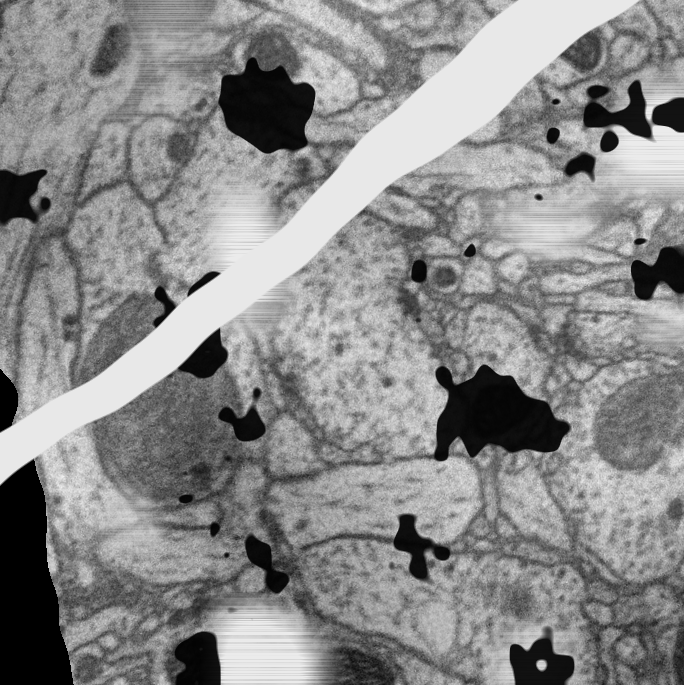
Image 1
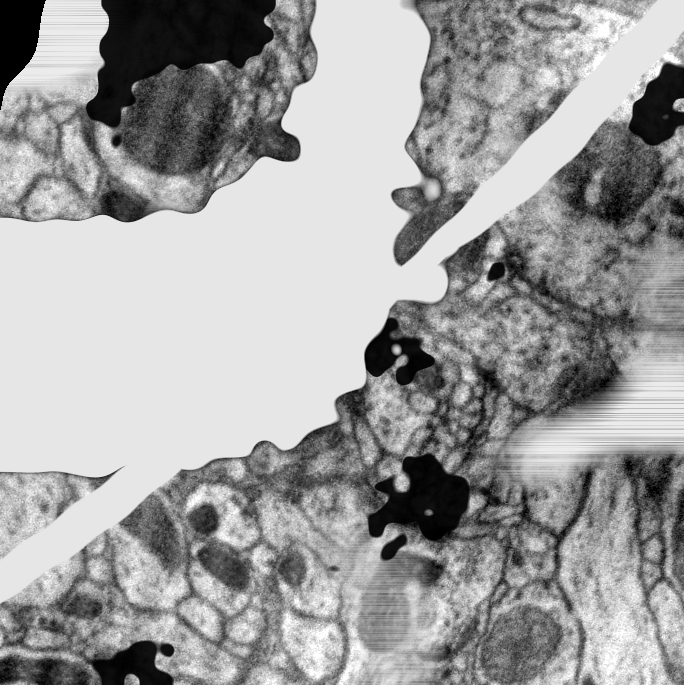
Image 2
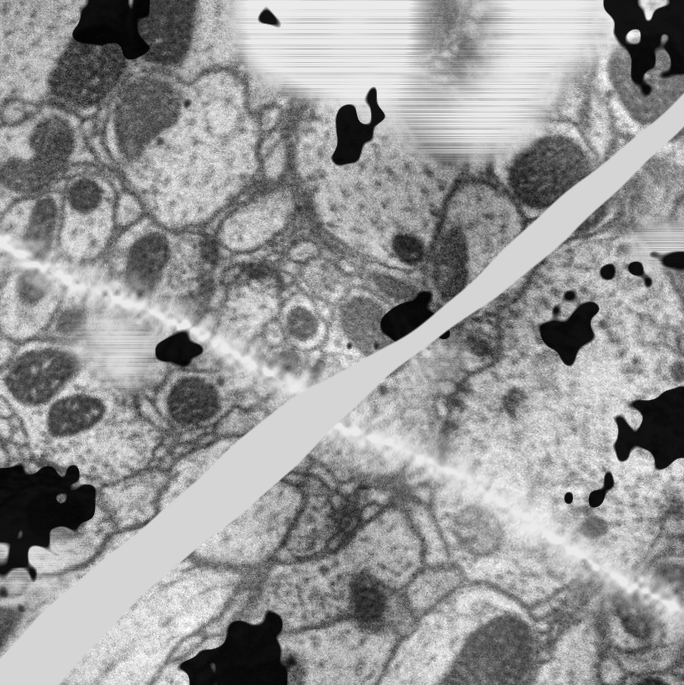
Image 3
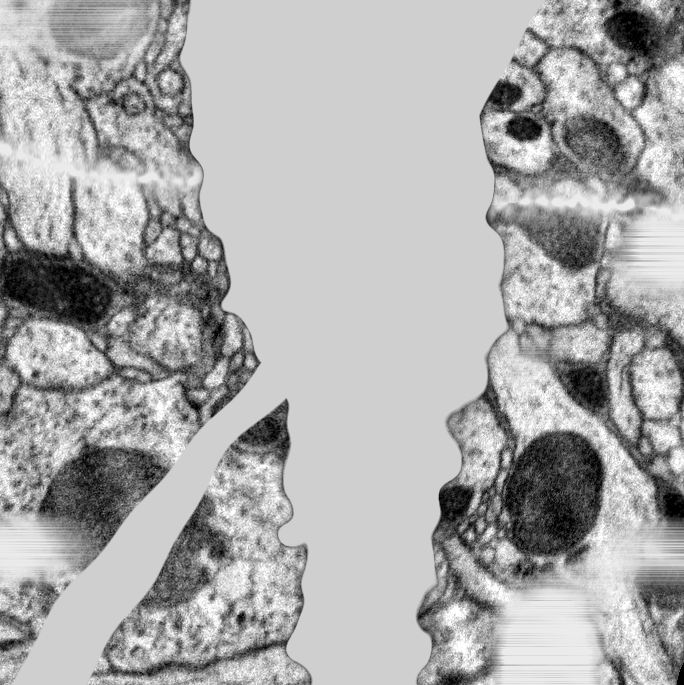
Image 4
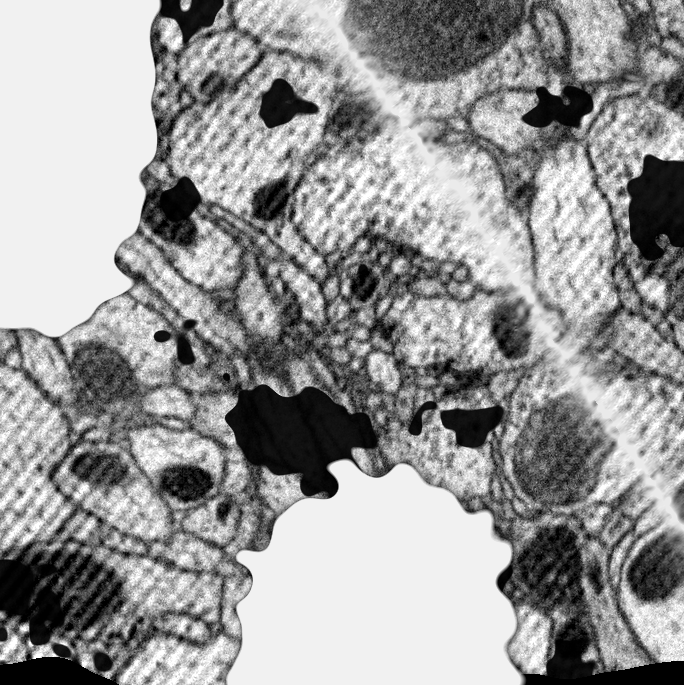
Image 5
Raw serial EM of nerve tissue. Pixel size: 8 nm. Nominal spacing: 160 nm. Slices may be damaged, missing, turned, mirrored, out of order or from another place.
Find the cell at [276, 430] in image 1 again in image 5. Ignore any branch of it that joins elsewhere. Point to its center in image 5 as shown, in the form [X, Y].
[512, 120]

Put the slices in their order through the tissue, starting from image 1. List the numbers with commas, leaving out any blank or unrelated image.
1, 5, 4, 2, 3

